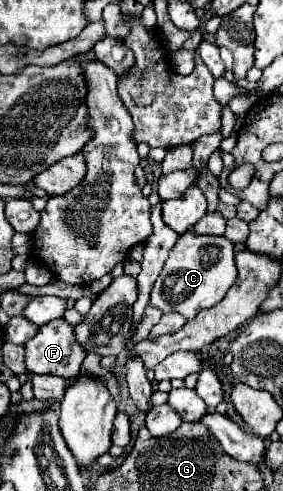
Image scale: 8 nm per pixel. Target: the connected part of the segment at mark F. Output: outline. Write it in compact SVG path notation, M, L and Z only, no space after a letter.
M53 320L53 322L41 326L37 336L25 344L25 364L27 364L27 370L33 374L53 374L53 376L61 376L65 380L75 378L81 372L81 362L85 356L87 356L87 352L77 342L73 326L65 320Z

